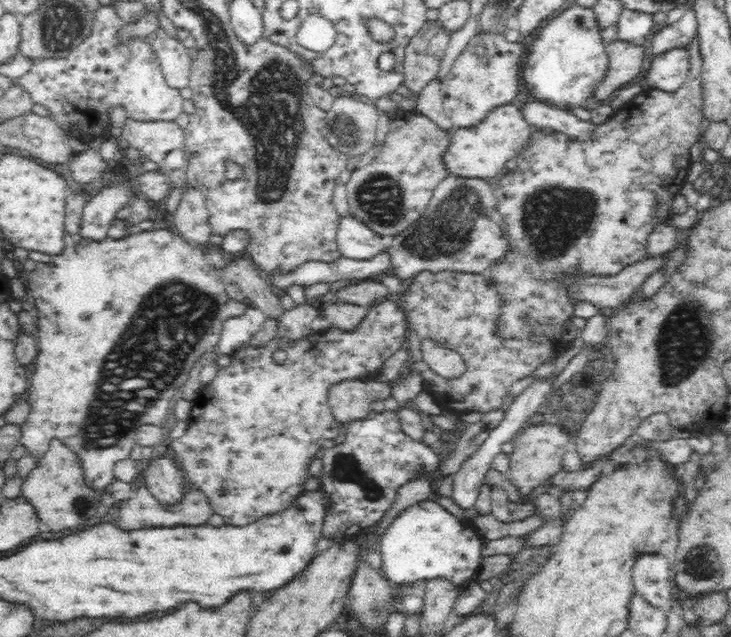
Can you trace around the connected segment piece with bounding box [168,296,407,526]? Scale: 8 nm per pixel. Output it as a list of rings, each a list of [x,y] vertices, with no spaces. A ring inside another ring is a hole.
[[[389,296],[369,306],[364,320],[362,320],[360,326],[357,326],[352,332],[344,332],[337,328],[330,327],[326,331],[314,332],[312,335],[298,341],[273,339],[264,346],[259,347],[250,346],[248,343],[245,343],[244,346],[238,348],[238,350],[231,355],[232,363],[230,366],[223,368],[219,376],[210,382],[211,384],[209,386],[202,387],[197,391],[197,396],[192,401],[191,419],[188,421],[190,422],[190,428],[186,430],[186,434],[182,434],[182,436],[174,440],[169,440],[168,443],[179,462],[179,466],[182,466],[186,471],[188,484],[200,487],[208,494],[210,503],[212,503],[213,512],[220,514],[225,524],[236,526],[258,520],[262,515],[272,514],[288,508],[289,505],[296,501],[296,498],[301,496],[304,492],[302,484],[304,484],[306,479],[310,476],[308,466],[314,459],[314,456],[316,456],[320,442],[332,443],[339,432],[339,424],[336,423],[327,401],[328,388],[342,379],[374,378],[378,370],[382,368],[382,364],[384,364],[390,356],[396,354],[400,348],[406,347],[407,320],[404,314],[403,307],[399,304],[399,298]],[[274,350],[276,352],[284,352],[286,358],[284,358],[282,362],[274,360]]]

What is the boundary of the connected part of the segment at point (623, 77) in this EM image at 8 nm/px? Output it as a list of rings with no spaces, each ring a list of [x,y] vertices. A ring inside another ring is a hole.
[[[614,39],[605,45],[609,56],[608,72],[593,92],[593,96],[600,102],[641,74],[648,50],[641,41],[632,39]]]

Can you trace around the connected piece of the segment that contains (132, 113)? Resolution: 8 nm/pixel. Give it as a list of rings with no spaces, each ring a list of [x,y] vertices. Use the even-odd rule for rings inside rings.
[[[102,5],[96,11],[95,26],[90,37],[84,42],[77,43],[67,55],[37,60],[24,76],[14,79],[13,82],[22,83],[30,92],[33,102],[45,106],[58,126],[67,132],[69,138],[74,138],[78,142],[102,138],[102,134],[110,129],[112,112],[118,108],[132,120],[176,119],[185,113],[184,98],[180,96],[177,88],[167,83],[158,50],[154,47],[154,35],[122,36],[128,24],[131,22],[117,14],[110,5]]]

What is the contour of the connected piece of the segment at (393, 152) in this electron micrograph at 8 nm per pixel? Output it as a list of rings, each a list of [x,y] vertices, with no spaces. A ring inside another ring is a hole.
[[[416,114],[392,120],[377,157],[369,164],[352,170],[348,178],[348,214],[389,239],[402,232],[420,216],[432,189],[451,176],[444,161],[450,143],[451,132],[427,116]]]

